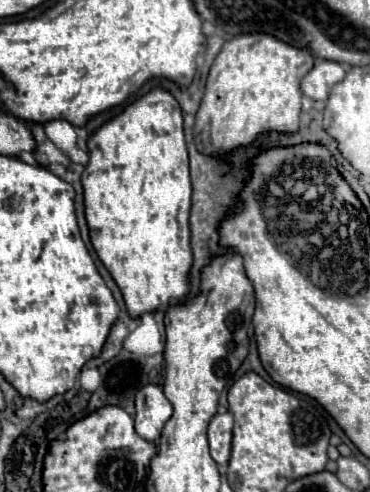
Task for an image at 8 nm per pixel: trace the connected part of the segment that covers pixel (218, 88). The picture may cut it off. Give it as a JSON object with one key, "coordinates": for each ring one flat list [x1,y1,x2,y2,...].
{"coordinates":[[239,34,233,40,225,42,207,76,205,94,201,100,201,108,197,112,195,122,195,144,201,154,209,154,219,158,221,154,229,154,235,148,253,144,265,132,293,134,299,126,301,114,301,78,313,68,315,58,309,50,295,50,269,34]]}

